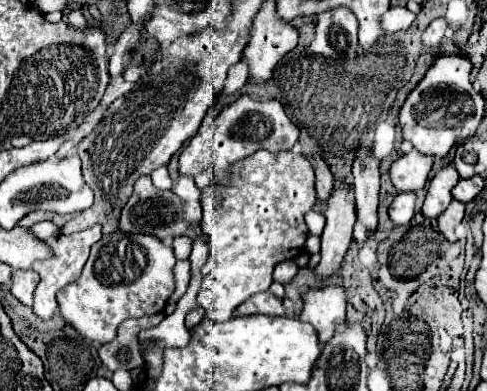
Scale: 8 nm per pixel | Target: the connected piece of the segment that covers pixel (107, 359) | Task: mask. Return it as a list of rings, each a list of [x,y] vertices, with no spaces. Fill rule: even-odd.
[[[156,313],[150,317],[142,317],[142,319],[126,319],[120,327],[118,327],[118,337],[114,337],[114,341],[102,345],[98,349],[98,357],[100,361],[110,369],[136,369],[142,365],[142,357],[138,353],[138,333],[142,329],[150,329],[154,325],[158,325],[166,315],[164,313]]]

